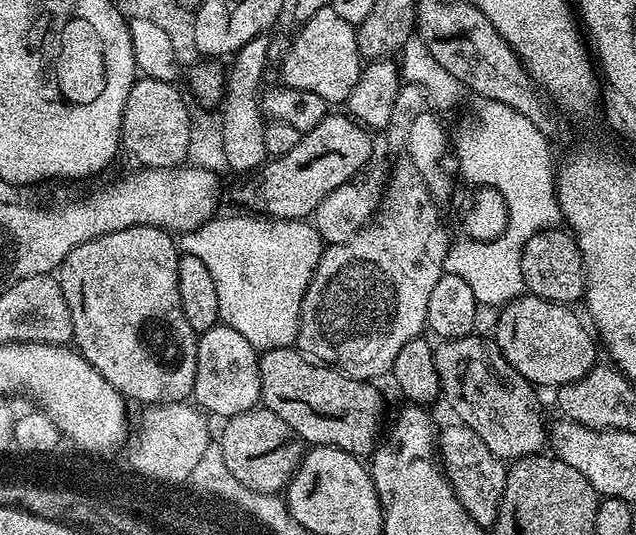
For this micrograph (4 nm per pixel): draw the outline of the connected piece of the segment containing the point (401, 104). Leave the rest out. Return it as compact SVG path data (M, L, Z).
M403 83L398 90L396 96L396 104L392 104L392 120L389 129L394 131L394 152L398 158L394 162L394 167L390 170L390 179L384 182L384 197L380 203L380 209L373 219L363 226L360 232L356 232L348 240L344 240L335 246L327 245L323 249L320 260L314 269L312 280L308 284L308 288L304 292L304 300L300 308L300 320L298 321L298 340L297 349L301 350L307 358L322 363L323 366L332 366L336 370L341 370L343 374L347 374L350 378L361 378L363 380L378 380L381 374L389 375L393 368L393 361L399 355L400 350L407 342L414 338L419 338L425 331L428 301L438 280L445 273L445 263L447 252L452 242L442 242L442 238L438 238L438 224L434 222L434 206L430 206L430 198L426 198L426 190L422 190L422 174L418 174L418 168L421 161L412 159L410 154L410 124L402 124L402 122L414 122L418 118L422 118L422 114L426 114L434 108L430 98L419 85Z

